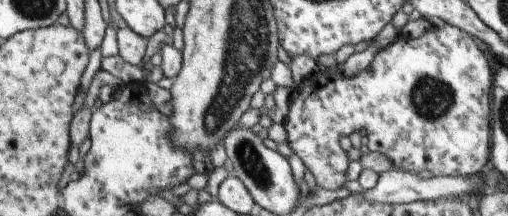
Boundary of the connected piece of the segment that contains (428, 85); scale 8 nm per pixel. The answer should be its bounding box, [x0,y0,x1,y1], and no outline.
[283,24,491,191]

